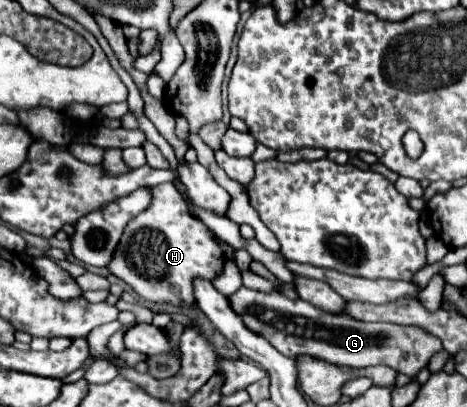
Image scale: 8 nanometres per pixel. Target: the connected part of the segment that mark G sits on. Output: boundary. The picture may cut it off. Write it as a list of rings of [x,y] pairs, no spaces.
[[[239,288],[229,296],[233,310],[243,318],[249,330],[263,334],[283,356],[297,358],[301,354],[309,354],[321,358],[325,362],[349,368],[367,368],[385,364],[393,370],[415,378],[417,372],[427,366],[431,356],[439,352],[441,340],[437,336],[427,334],[419,326],[401,326],[401,324],[385,324],[385,322],[361,322],[351,316],[325,314],[323,310],[311,306],[303,300],[289,300],[281,292],[255,292],[249,288]]]

